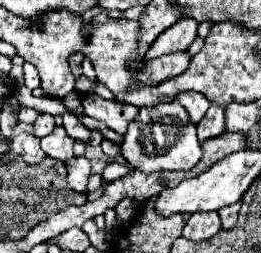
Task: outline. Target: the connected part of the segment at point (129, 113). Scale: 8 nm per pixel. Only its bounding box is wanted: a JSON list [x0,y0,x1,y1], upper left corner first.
[83,94,139,134]

